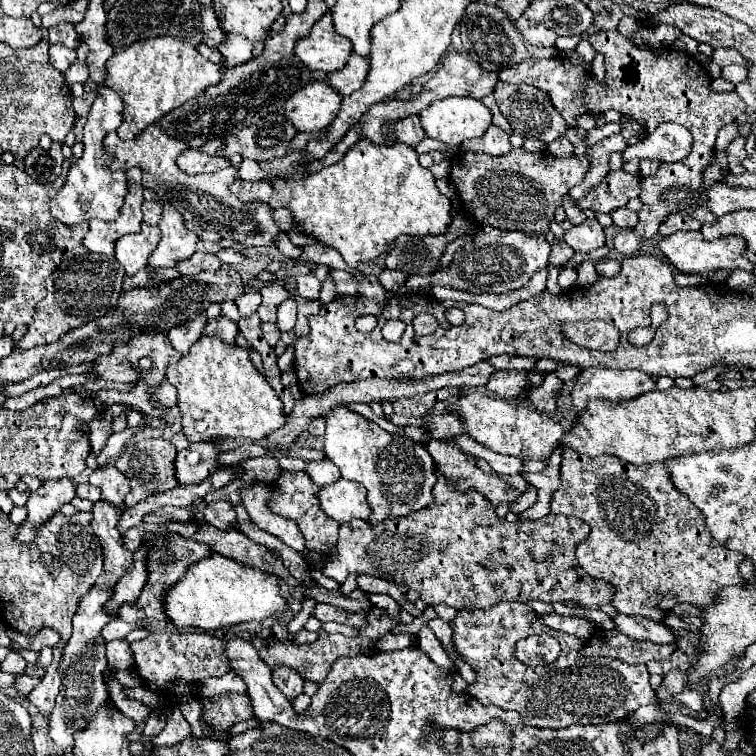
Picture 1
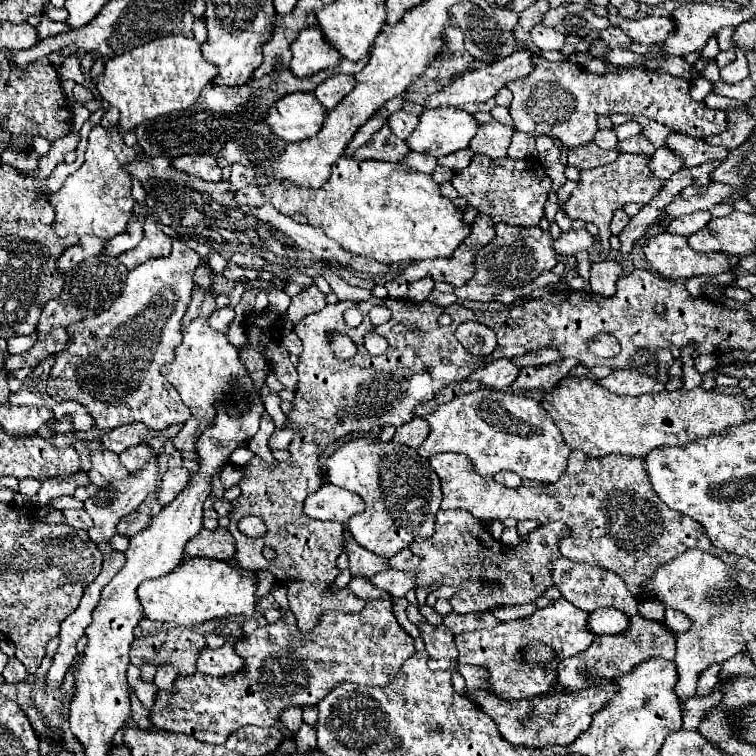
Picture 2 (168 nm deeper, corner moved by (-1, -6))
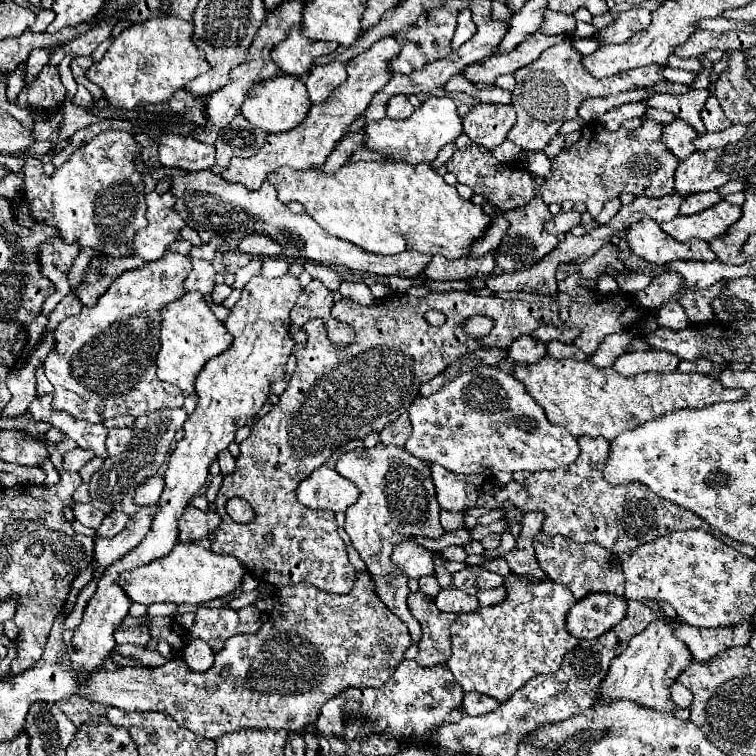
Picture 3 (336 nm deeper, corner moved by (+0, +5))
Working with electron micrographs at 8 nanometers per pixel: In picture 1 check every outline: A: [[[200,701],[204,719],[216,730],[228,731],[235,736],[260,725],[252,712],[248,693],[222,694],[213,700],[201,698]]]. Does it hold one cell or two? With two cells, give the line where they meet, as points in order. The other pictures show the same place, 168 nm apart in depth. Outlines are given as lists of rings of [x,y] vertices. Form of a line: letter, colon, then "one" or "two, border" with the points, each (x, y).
A: two, border (253, 718), (237, 721), (228, 730)

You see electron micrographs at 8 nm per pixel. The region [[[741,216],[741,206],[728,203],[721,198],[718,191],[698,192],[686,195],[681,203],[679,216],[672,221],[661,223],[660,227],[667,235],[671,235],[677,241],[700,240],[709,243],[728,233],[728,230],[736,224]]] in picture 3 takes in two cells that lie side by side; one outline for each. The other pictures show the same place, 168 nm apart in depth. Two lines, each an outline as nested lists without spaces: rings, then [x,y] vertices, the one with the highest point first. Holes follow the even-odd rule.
[[[718,191],[691,193],[685,196],[680,206],[680,215],[688,216],[701,213],[721,201]]]
[[[722,199],[701,213],[688,216],[679,214],[672,221],[661,223],[660,227],[677,241],[700,240],[709,243],[728,233],[741,216],[741,206]]]

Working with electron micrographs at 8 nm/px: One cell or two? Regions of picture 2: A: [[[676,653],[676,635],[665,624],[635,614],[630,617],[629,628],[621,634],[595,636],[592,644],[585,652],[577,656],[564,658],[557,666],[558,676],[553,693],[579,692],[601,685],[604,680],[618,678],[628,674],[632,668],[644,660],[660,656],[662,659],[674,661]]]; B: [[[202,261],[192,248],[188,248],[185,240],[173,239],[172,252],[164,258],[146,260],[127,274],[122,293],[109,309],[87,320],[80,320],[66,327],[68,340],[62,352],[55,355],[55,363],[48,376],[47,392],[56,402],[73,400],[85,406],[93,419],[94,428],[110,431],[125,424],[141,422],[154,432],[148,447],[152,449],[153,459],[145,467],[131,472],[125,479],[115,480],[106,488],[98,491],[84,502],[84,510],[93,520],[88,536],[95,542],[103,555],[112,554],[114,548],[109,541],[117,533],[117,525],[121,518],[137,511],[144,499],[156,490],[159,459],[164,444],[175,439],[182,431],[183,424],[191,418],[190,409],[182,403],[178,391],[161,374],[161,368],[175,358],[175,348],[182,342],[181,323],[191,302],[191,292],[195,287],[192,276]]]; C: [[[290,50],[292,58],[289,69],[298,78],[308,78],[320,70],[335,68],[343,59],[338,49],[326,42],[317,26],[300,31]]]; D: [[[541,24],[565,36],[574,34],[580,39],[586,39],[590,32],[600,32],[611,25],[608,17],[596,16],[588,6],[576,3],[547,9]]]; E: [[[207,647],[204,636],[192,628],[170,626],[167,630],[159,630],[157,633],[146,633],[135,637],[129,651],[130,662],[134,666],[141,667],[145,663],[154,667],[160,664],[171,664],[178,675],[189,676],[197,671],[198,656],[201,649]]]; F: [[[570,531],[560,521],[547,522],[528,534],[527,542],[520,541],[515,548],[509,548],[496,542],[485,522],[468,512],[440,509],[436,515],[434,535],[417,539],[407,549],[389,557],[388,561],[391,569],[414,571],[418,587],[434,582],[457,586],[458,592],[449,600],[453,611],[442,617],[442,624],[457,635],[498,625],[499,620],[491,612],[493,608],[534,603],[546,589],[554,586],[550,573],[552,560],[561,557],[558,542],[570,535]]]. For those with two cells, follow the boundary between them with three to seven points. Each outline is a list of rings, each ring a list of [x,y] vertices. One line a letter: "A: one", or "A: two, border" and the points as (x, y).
A: one
B: two, border (182, 425), (180, 423), (172, 423), (154, 432)
C: one
D: one
E: one
F: two, border (453, 611), (459, 613), (490, 611)

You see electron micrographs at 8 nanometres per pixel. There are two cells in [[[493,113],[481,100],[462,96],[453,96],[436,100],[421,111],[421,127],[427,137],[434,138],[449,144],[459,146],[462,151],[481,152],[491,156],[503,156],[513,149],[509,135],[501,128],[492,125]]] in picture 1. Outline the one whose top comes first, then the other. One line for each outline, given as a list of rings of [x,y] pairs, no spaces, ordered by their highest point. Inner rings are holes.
[[[453,96],[436,100],[421,111],[421,127],[427,137],[434,138],[451,146],[460,146],[465,140],[481,138],[492,125],[493,113],[481,100],[462,96]]]
[[[495,125],[489,126],[481,138],[465,140],[459,148],[462,151],[481,152],[491,156],[503,156],[513,149],[509,135]]]

